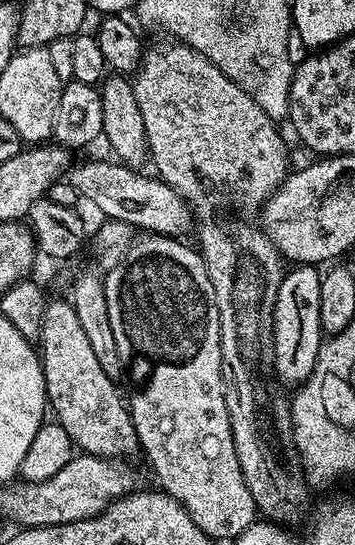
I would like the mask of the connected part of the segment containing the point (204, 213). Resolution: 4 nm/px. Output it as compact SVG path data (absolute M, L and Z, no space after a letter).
M166 41L167 43L155 43L146 48L143 52L143 60L139 63L139 68L131 79L133 97L137 97L137 109L141 109L141 117L145 120L145 133L147 134L147 146L149 148L149 159L157 170L158 178L168 183L191 208L194 222L199 227L199 243L197 250L202 255L209 281L213 285L213 293L217 301L217 313L219 314L219 344L221 345L221 365L223 366L223 392L225 393L225 405L229 409L229 421L231 422L231 432L233 433L233 445L237 449L237 461L241 465L241 473L245 477L245 485L249 485L249 493L253 493L253 501L258 514L264 520L278 523L280 525L295 525L299 518L307 511L307 502L310 501L312 492L309 490L307 475L303 471L303 463L299 460L299 450L295 448L295 438L293 437L293 425L291 424L291 405L288 396L283 396L284 388L269 374L275 365L275 354L273 353L273 313L275 312L275 298L277 289L281 285L285 274L285 263L281 258L279 250L271 243L271 239L258 226L246 223L243 219L219 219L219 203L244 203L247 207L258 208L266 203L270 195L282 185L284 179L289 174L287 167L287 143L283 140L283 135L278 131L276 120L271 119L253 101L253 97L240 84L233 80L217 65L213 65L211 59L205 58L200 51L195 51L191 47L186 47L178 41Z

